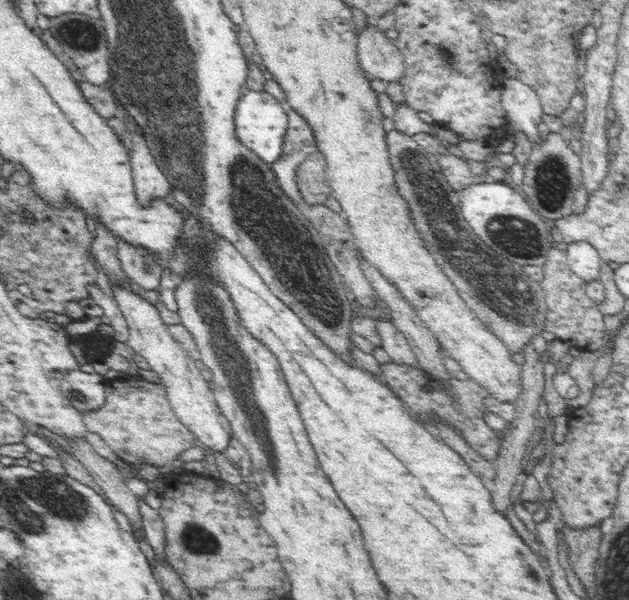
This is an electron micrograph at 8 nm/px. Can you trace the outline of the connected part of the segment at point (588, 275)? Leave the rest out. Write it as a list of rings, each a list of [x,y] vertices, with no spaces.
[[[575,241],[566,247],[568,269],[584,282],[599,277],[602,259],[588,242]]]

